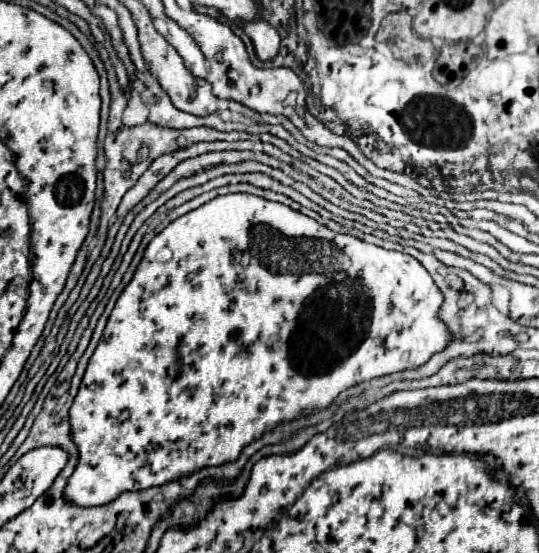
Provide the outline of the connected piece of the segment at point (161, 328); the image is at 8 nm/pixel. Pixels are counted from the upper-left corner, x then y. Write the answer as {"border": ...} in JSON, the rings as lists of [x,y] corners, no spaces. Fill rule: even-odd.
{"border":[[[254,194],[216,196],[200,208],[176,218],[154,236],[154,240],[146,246],[142,262],[138,264],[130,284],[120,294],[108,318],[102,340],[86,366],[84,380],[70,408],[70,432],[74,444],[78,446],[82,468],[78,460],[78,466],[64,488],[66,502],[76,506],[102,506],[116,500],[122,492],[138,492],[144,488],[162,486],[190,476],[200,468],[234,462],[242,448],[254,442],[254,438],[274,430],[280,422],[292,422],[302,414],[328,408],[342,390],[372,378],[426,364],[436,352],[444,350],[452,342],[452,332],[440,320],[442,302],[444,296],[434,284],[432,276],[416,258],[408,254],[384,250],[380,246],[366,244],[360,238],[332,232],[330,228],[292,210],[286,204],[270,202]],[[162,248],[168,248],[172,254],[172,258],[166,262],[162,262]]]}

